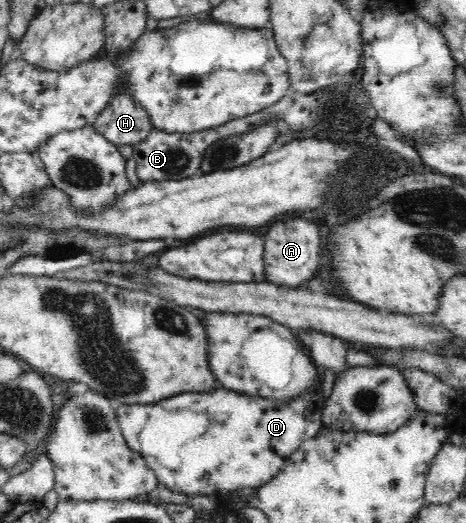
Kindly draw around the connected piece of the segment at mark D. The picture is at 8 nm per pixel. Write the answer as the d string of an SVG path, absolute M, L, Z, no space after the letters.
M318 376L317 384L313 384L305 396L293 396L293 400L269 400L237 394L220 386L211 392L185 392L175 398L161 400L159 406L165 410L189 408L193 412L203 412L208 418L208 427L193 444L181 448L181 470L167 469L153 456L142 459L153 469L158 483L175 493L217 497L243 488L258 489L285 468L285 460L301 446L303 440L317 436L322 429L321 414L326 404L322 382L323 377Z

